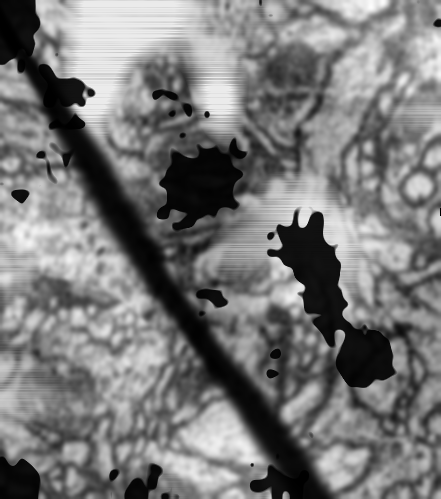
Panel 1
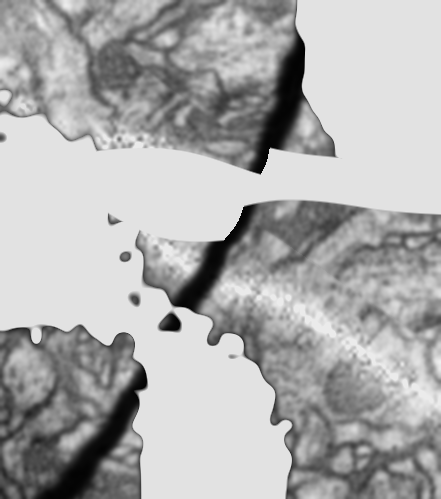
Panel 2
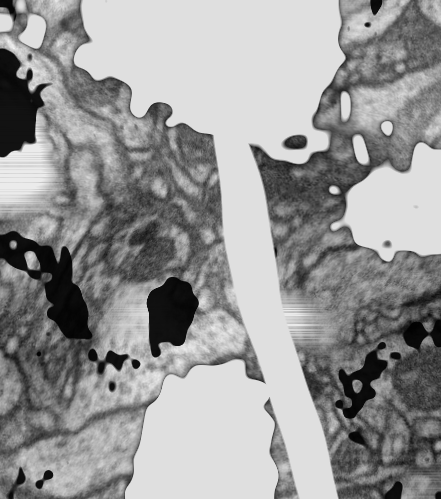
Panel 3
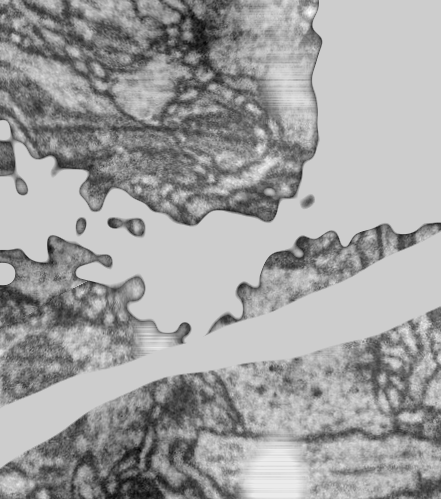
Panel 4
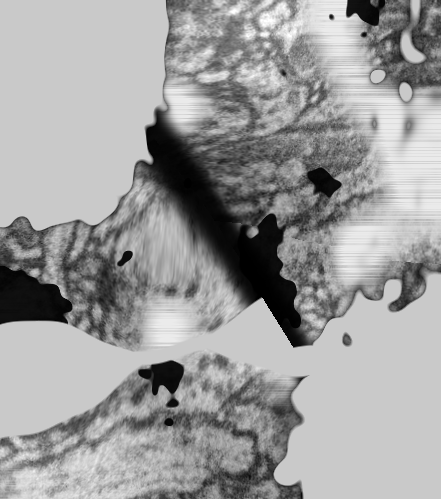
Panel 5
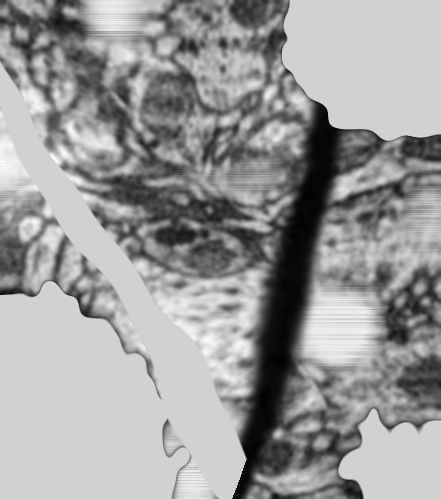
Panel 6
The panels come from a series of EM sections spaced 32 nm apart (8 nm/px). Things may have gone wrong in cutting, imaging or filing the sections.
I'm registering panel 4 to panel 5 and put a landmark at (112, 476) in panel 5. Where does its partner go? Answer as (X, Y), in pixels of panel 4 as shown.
(365, 473)

